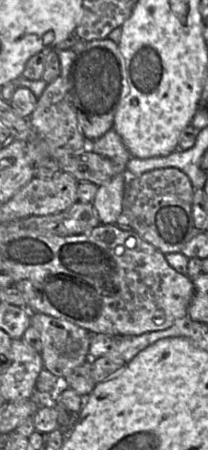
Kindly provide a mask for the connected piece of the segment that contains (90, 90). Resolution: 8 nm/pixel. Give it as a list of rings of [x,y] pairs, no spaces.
[[[109,38],[85,42],[75,58],[68,75],[68,92],[70,102],[75,110],[79,128],[87,141],[95,141],[112,129],[114,116],[121,99],[128,92],[125,60],[118,45]]]

